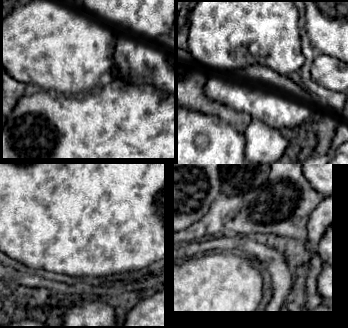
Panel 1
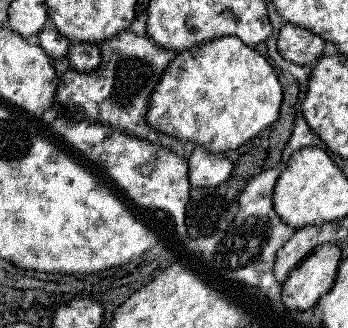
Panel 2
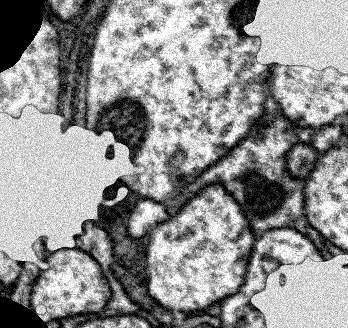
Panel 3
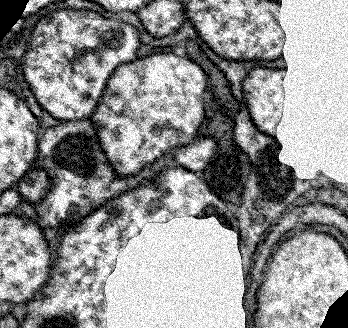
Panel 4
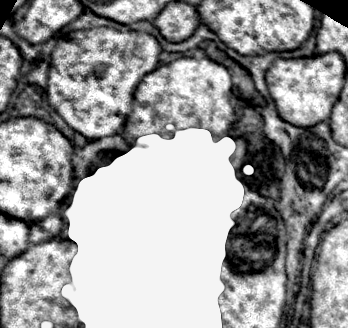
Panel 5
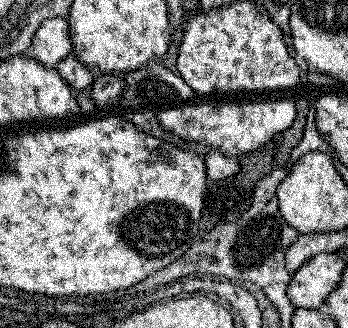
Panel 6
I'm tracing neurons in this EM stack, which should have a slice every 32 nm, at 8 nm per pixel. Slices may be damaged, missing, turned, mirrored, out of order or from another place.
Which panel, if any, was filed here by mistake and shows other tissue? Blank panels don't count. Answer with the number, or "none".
none

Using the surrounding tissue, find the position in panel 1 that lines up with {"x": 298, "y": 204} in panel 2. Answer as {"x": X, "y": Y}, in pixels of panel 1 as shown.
{"x": 322, "y": 175}

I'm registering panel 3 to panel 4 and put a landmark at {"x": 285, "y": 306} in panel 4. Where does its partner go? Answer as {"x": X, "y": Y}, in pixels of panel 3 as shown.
{"x": 33, "y": 79}

